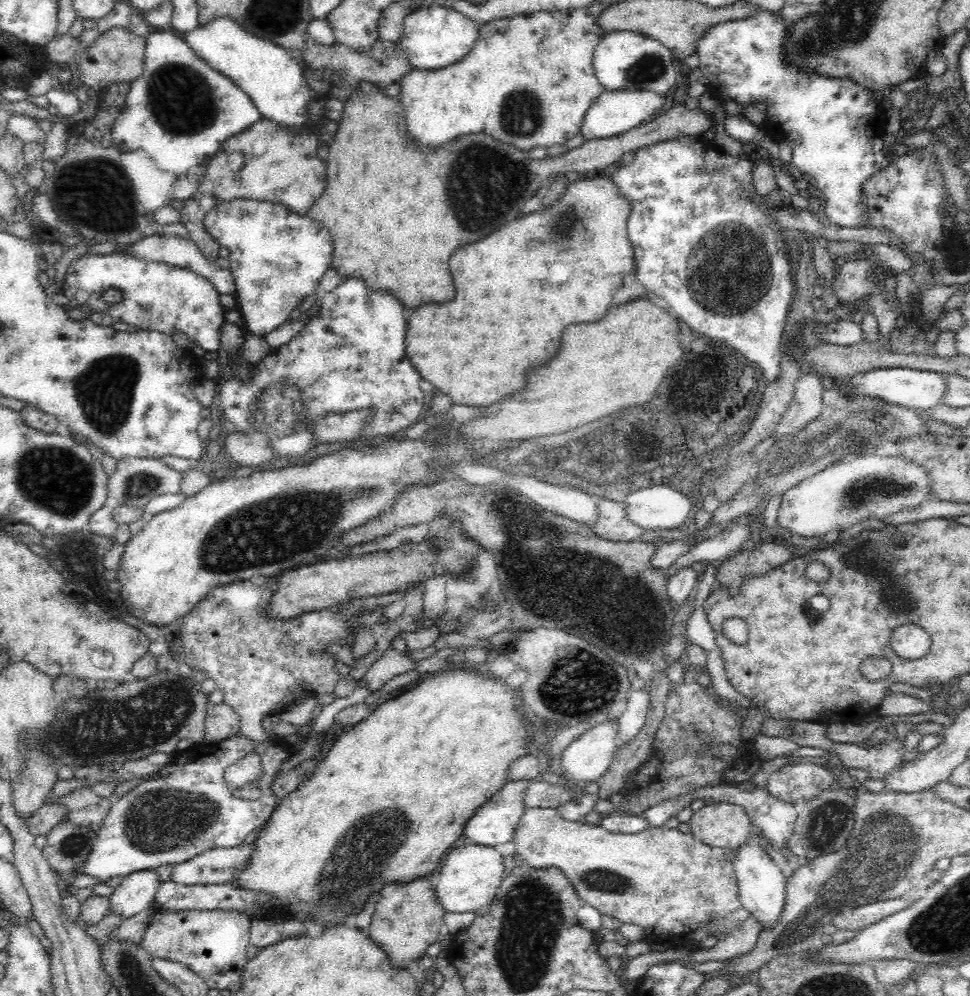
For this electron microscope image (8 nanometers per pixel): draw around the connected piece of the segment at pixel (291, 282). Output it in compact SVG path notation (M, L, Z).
M236 199L212 207L204 217L204 227L220 247L230 251L230 269L236 289L237 308L241 310L247 329L258 336L266 336L281 324L289 321L288 314L310 298L318 287L320 278L330 268L333 249L331 235L320 222L313 222L304 215L288 211L280 203L268 203L252 199Z

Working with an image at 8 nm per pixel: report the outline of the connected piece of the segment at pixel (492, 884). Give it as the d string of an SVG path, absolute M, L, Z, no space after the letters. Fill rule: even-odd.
M465 845L452 850L440 868L440 880L435 886L436 896L445 912L472 912L489 905L504 876L503 856L494 847Z

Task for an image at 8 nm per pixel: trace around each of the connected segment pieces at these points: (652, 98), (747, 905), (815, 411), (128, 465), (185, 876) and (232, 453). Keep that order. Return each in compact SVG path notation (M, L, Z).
M604 91L586 110L580 126L584 141L617 137L635 126L645 124L654 117L657 110L664 106L665 95L652 91Z
M744 844L738 848L738 854L732 858L734 874L737 876L739 897L744 908L751 916L761 922L761 926L770 926L782 912L786 894L787 877L767 853L764 846Z
M806 372L795 385L795 393L792 402L788 406L788 412L784 413L782 420L776 426L776 436L786 436L798 432L802 426L806 426L812 418L816 418L823 410L824 392L822 376Z
M125 458L118 461L116 471L109 476L108 500L114 500L119 505L145 508L154 496L181 492L182 479L182 472L170 468L162 459Z
M256 844L205 851L187 862L173 865L171 880L184 886L234 883L254 852Z
M260 429L228 434L224 440L224 450L230 460L234 460L242 469L255 469L252 466L260 466L262 462L273 458L266 432Z

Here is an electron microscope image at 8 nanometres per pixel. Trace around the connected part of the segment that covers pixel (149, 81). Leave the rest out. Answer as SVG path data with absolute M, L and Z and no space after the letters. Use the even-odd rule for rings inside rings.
M154 32L147 36L143 73L131 81L122 112L112 127L112 138L120 152L142 148L146 156L164 172L174 174L176 190L172 199L185 201L199 187L208 162L228 138L248 130L262 118L250 97L229 78L214 70L188 46L186 41L169 32Z

